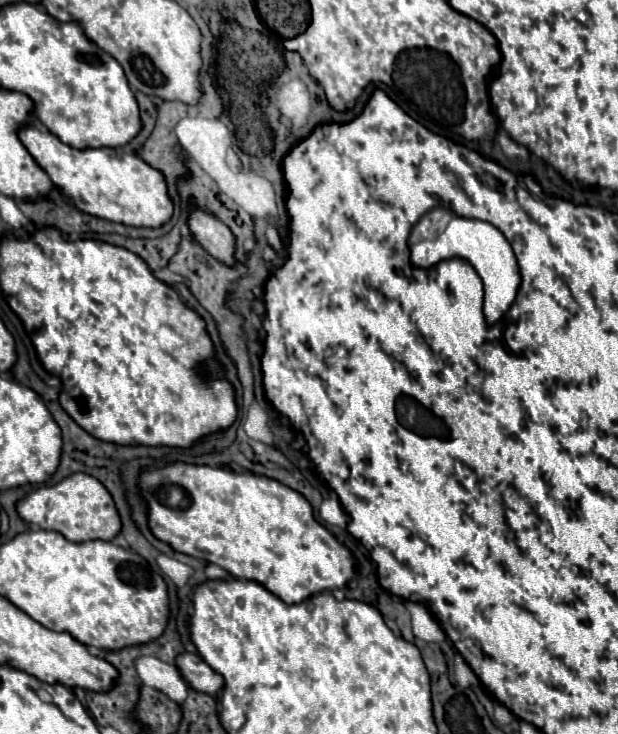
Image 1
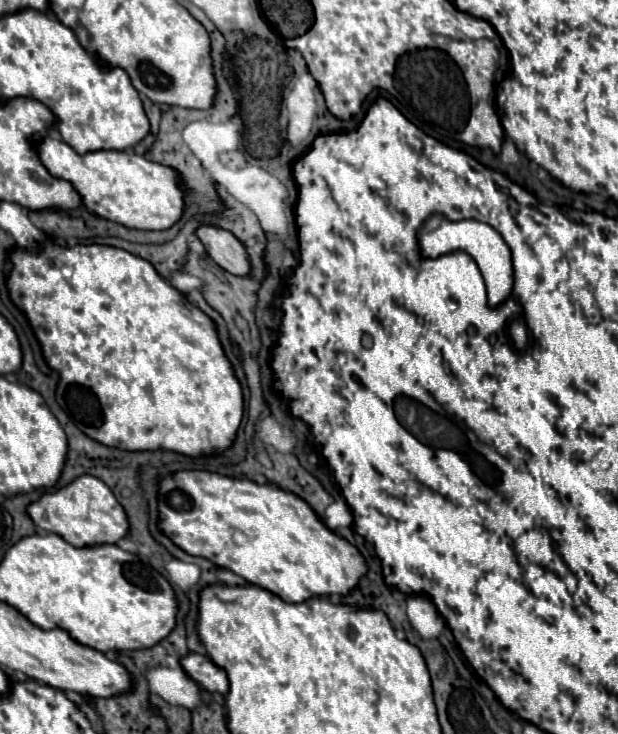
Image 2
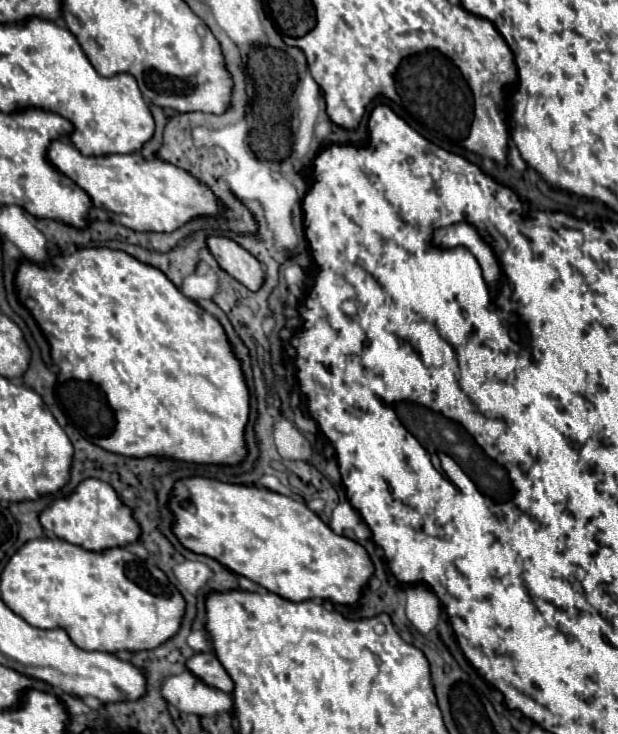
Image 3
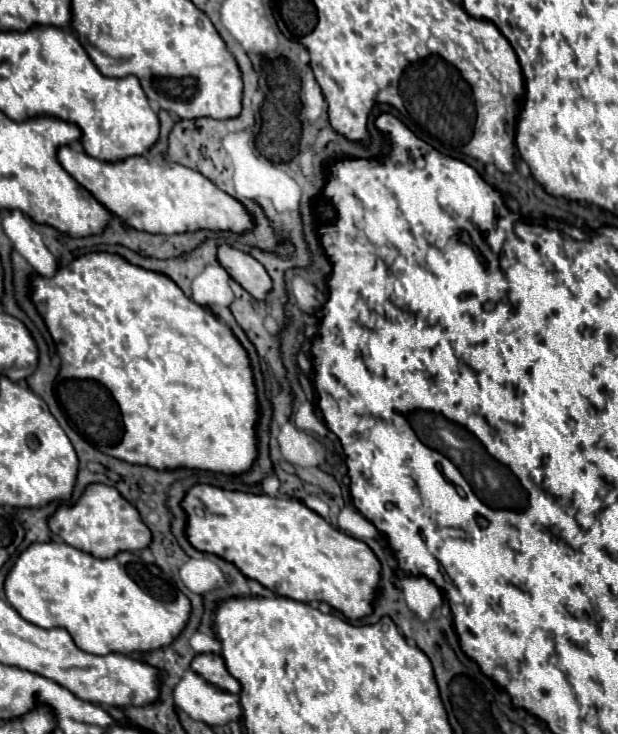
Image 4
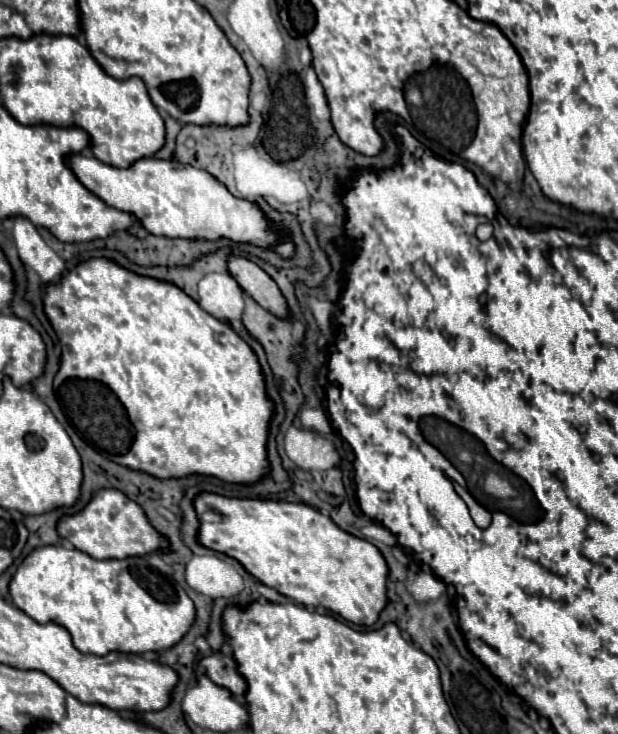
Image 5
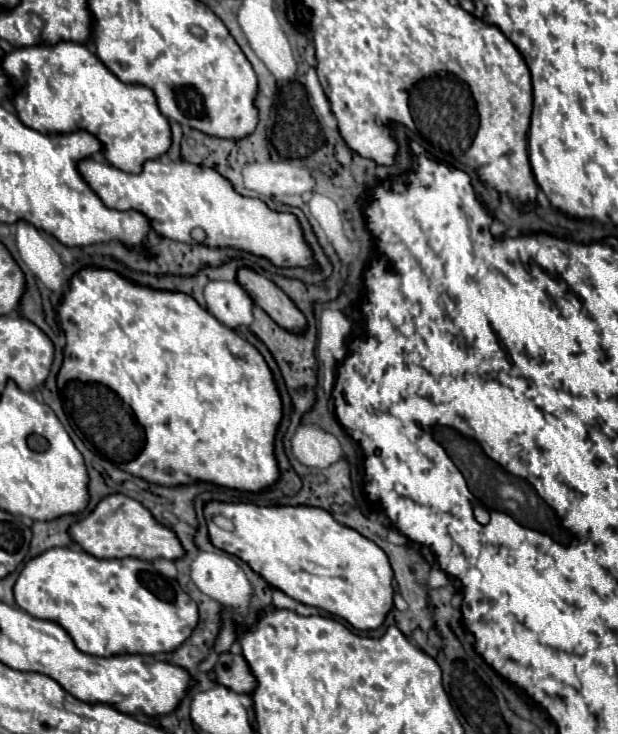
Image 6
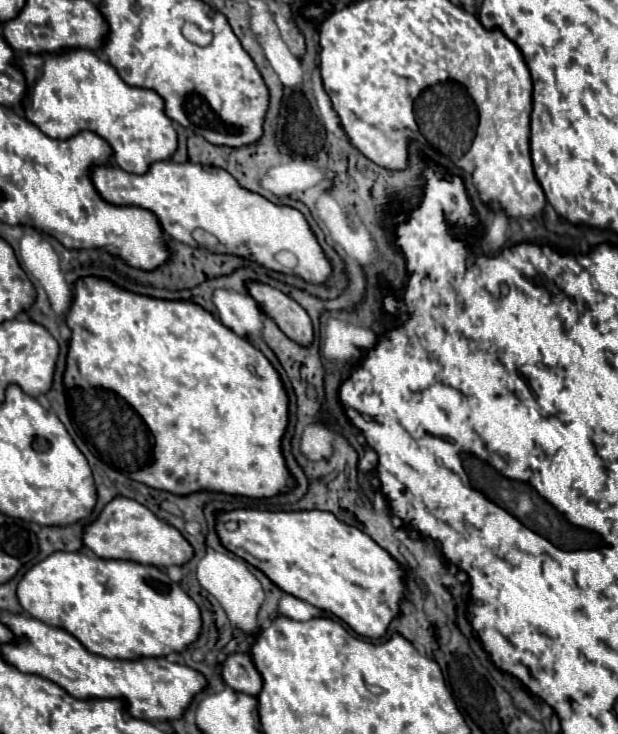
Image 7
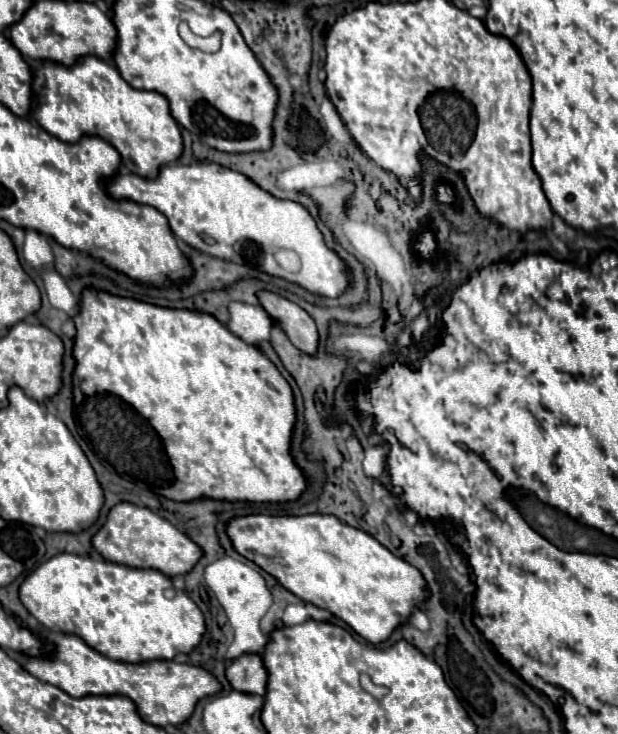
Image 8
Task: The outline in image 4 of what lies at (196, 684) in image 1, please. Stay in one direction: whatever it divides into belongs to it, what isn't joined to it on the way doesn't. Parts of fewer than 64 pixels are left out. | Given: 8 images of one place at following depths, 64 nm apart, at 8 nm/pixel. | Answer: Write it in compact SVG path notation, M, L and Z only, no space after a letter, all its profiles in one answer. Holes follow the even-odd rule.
M198 654L198 656L194 656L190 666L196 674L200 674L210 684L214 684L226 692L232 692L232 694L240 692L238 680L228 674L220 654Z

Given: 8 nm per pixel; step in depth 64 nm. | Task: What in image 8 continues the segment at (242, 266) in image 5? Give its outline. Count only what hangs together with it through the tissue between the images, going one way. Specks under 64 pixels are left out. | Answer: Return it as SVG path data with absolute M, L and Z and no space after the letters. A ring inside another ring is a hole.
M260 290L256 296L258 296L262 308L286 332L286 336L290 338L290 342L296 348L300 348L306 354L316 352L316 348L318 348L318 332L316 332L314 320L308 316L306 310L302 310L298 304L290 302L288 298L280 296L276 292Z

